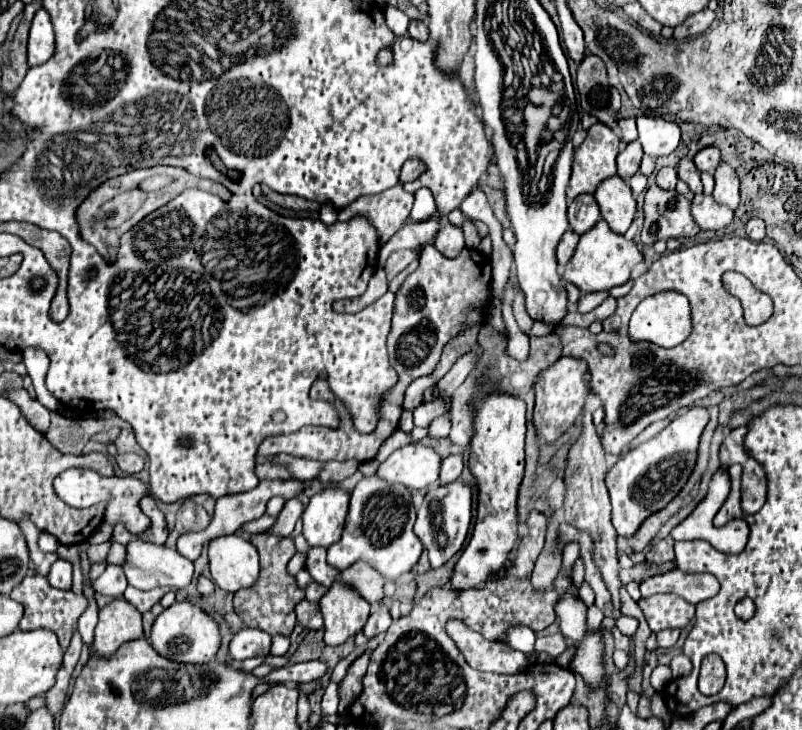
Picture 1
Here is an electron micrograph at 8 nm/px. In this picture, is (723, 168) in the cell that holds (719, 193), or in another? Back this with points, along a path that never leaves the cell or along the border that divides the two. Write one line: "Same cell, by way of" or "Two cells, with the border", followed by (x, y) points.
Same cell, by way of (722, 181)

